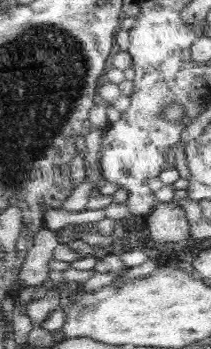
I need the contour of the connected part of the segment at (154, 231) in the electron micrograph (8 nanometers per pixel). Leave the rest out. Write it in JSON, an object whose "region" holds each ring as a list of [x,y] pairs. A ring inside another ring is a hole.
{"region":[[[160,204],[148,216],[145,231],[156,245],[176,244],[191,239],[190,222],[182,209],[175,205]]]}

